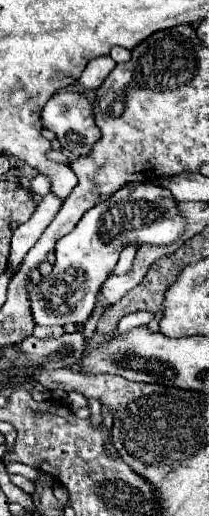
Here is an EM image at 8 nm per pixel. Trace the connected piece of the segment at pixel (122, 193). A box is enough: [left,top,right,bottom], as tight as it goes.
[29,182,187,326]

